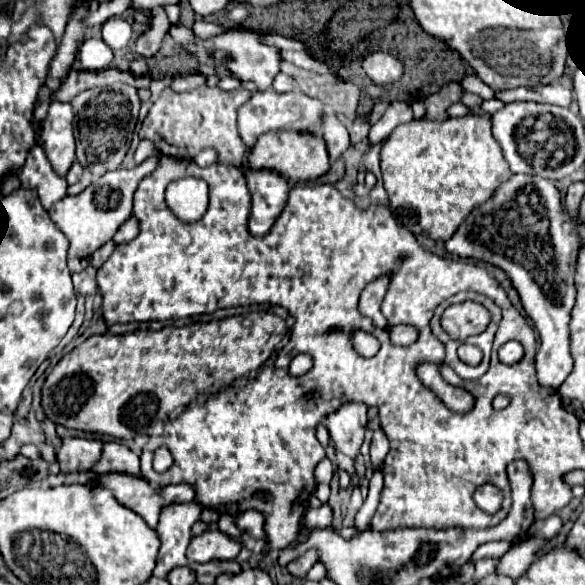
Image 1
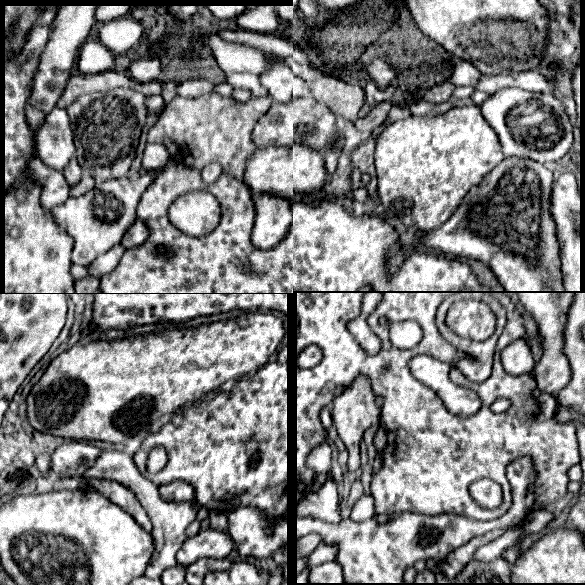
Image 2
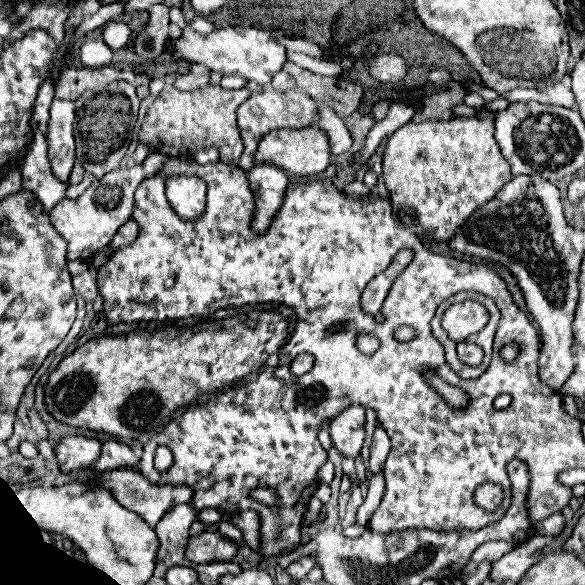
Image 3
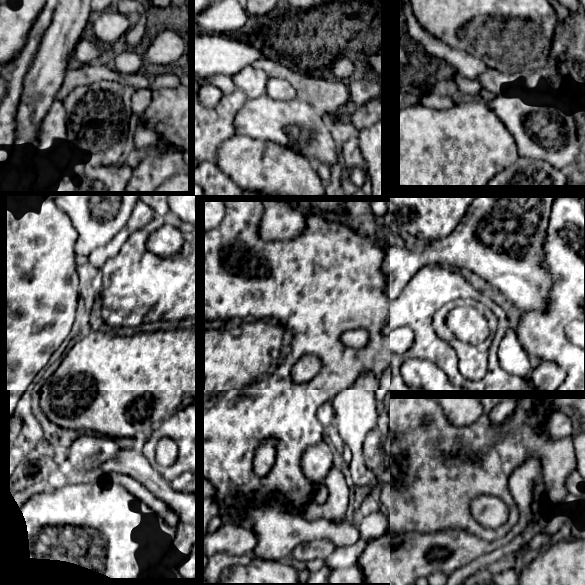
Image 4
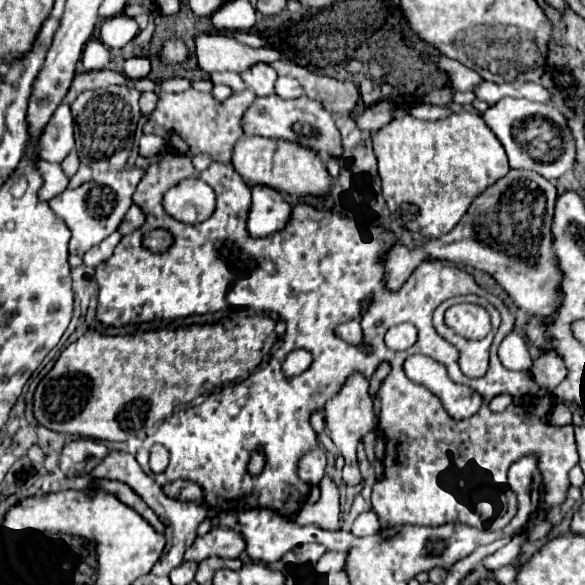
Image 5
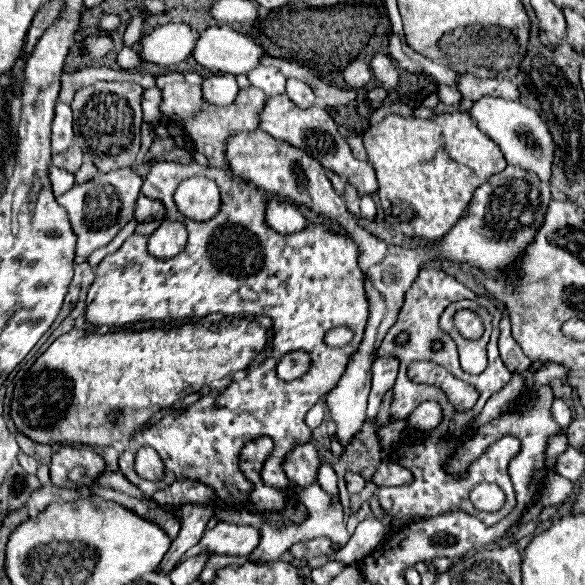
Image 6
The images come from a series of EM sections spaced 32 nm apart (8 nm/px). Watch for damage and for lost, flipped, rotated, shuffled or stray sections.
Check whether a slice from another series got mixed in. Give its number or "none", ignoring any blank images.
none

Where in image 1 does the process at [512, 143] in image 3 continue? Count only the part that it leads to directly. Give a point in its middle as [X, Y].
[545, 140]

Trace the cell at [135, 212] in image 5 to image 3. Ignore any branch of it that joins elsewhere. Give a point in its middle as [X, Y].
[127, 235]

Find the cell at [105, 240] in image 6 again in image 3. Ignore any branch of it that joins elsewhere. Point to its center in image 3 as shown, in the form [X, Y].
[89, 223]

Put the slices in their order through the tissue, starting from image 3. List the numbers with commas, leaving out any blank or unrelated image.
3, 1, 2, 5, 4, 6

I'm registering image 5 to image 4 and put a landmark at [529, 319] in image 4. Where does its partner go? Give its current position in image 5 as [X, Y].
[530, 316]

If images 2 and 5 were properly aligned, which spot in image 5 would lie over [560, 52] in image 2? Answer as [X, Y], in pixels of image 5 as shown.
[569, 64]

